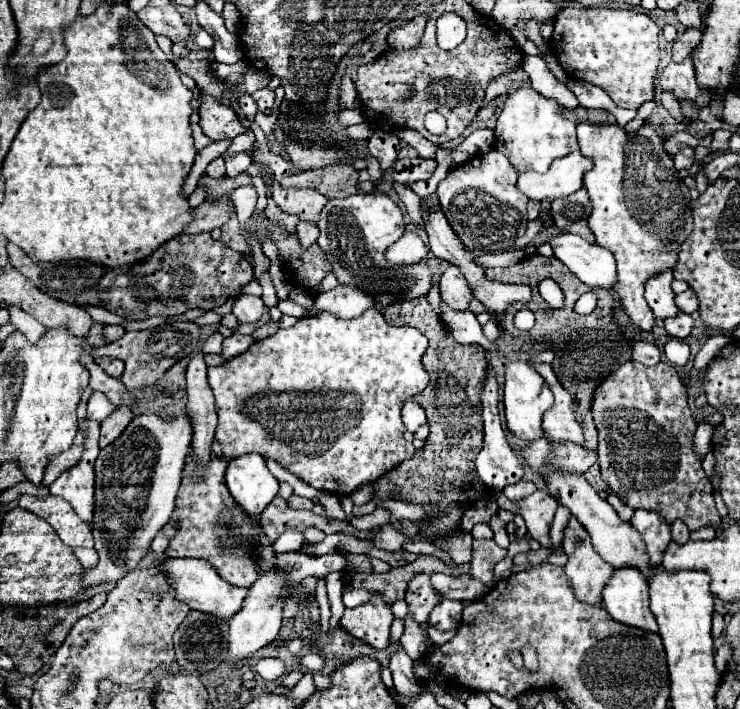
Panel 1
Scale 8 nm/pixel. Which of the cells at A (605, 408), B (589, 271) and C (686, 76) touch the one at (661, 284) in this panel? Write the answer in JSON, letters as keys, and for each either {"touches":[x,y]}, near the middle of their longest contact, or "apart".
{"A":"apart","B":"apart","C":"apart"}

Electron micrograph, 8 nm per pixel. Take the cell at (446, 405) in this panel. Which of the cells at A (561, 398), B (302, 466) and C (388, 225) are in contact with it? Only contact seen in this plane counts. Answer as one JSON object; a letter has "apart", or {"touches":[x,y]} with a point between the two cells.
{"A":"apart","B":{"touches":[423,353]},"C":{"touches":[404,301]}}

